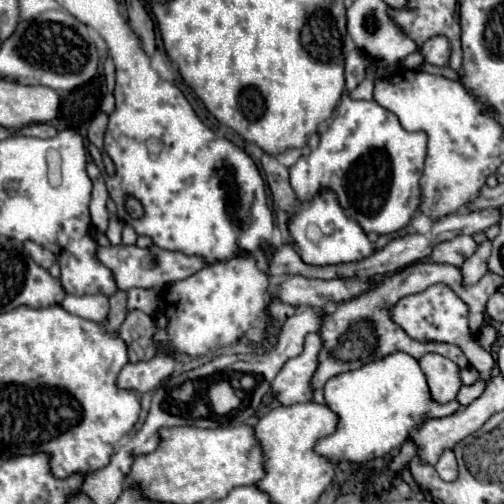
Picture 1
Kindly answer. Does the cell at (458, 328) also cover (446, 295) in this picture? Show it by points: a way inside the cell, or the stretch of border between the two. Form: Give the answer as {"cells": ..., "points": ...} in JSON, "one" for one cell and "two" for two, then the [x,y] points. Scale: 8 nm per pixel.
{"cells":"one","points":[[453,312]]}

